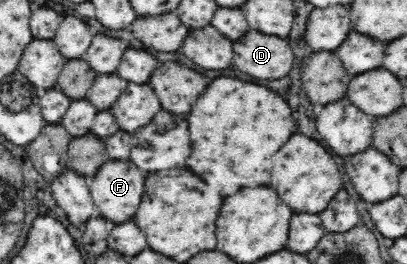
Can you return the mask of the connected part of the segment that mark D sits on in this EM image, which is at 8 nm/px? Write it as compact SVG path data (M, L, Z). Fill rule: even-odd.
M249 31L233 43L235 65L257 79L281 79L291 71L293 53L285 39Z

